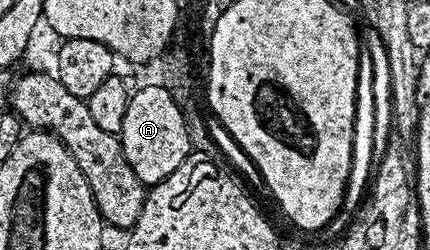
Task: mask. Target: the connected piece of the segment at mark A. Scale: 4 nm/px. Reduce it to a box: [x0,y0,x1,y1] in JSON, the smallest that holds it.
[118,84,192,188]

